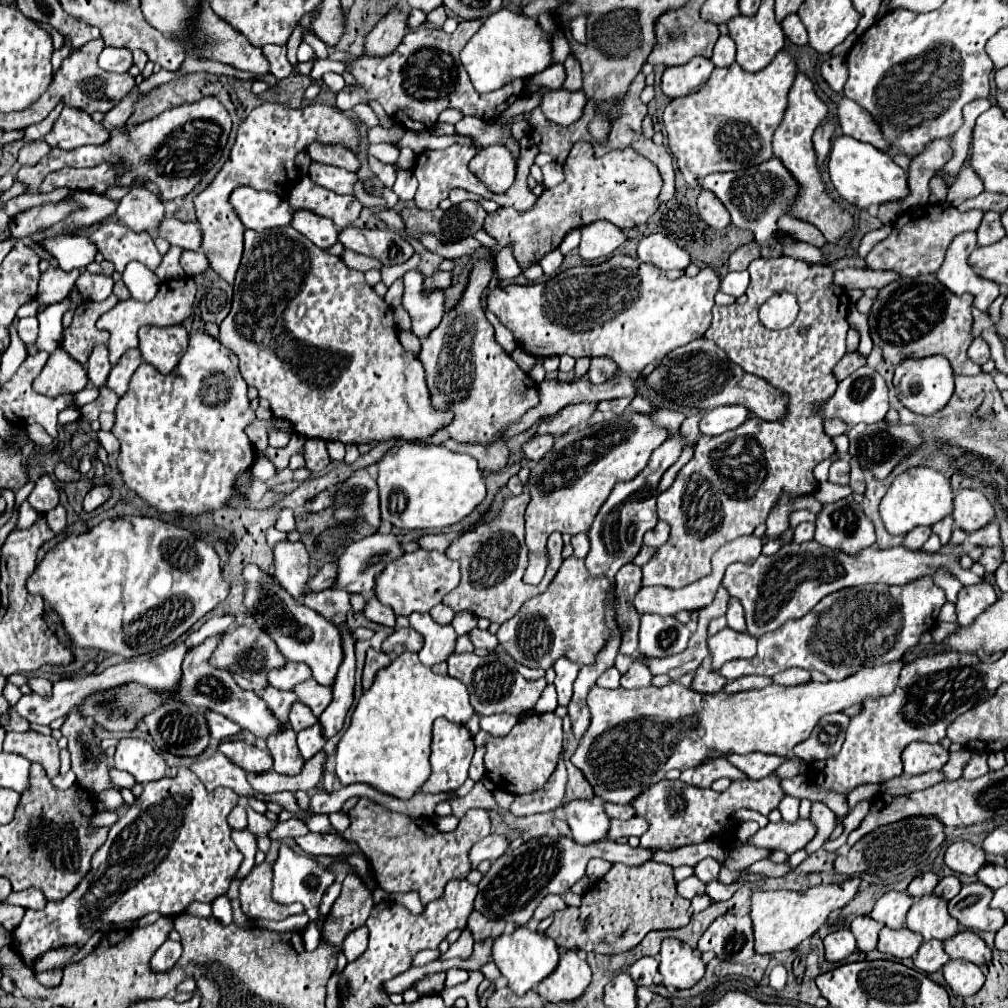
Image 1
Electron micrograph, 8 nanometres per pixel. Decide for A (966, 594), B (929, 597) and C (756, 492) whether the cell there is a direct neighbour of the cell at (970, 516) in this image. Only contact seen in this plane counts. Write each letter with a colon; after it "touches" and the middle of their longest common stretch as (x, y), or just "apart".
A: apart
B: apart
C: apart

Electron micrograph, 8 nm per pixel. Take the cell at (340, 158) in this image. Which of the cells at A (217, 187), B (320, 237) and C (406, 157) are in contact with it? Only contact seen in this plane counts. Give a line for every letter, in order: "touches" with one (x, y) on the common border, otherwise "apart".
A: touches (331, 144)
B: apart
C: apart

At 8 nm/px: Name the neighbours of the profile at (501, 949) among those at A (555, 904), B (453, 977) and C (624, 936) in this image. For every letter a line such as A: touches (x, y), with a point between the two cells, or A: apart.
A: touches (529, 928)
B: apart
C: touches (553, 940)

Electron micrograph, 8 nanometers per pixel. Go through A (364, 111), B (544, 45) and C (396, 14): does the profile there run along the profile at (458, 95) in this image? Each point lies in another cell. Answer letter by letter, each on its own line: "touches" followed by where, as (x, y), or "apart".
A: touches (359, 103)
B: touches (469, 75)
C: touches (391, 51)

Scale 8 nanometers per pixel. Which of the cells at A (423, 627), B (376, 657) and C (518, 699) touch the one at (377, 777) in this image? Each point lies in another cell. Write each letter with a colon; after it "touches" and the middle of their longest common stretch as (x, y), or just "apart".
A: touches (421, 661)
B: touches (377, 673)
C: touches (466, 689)

